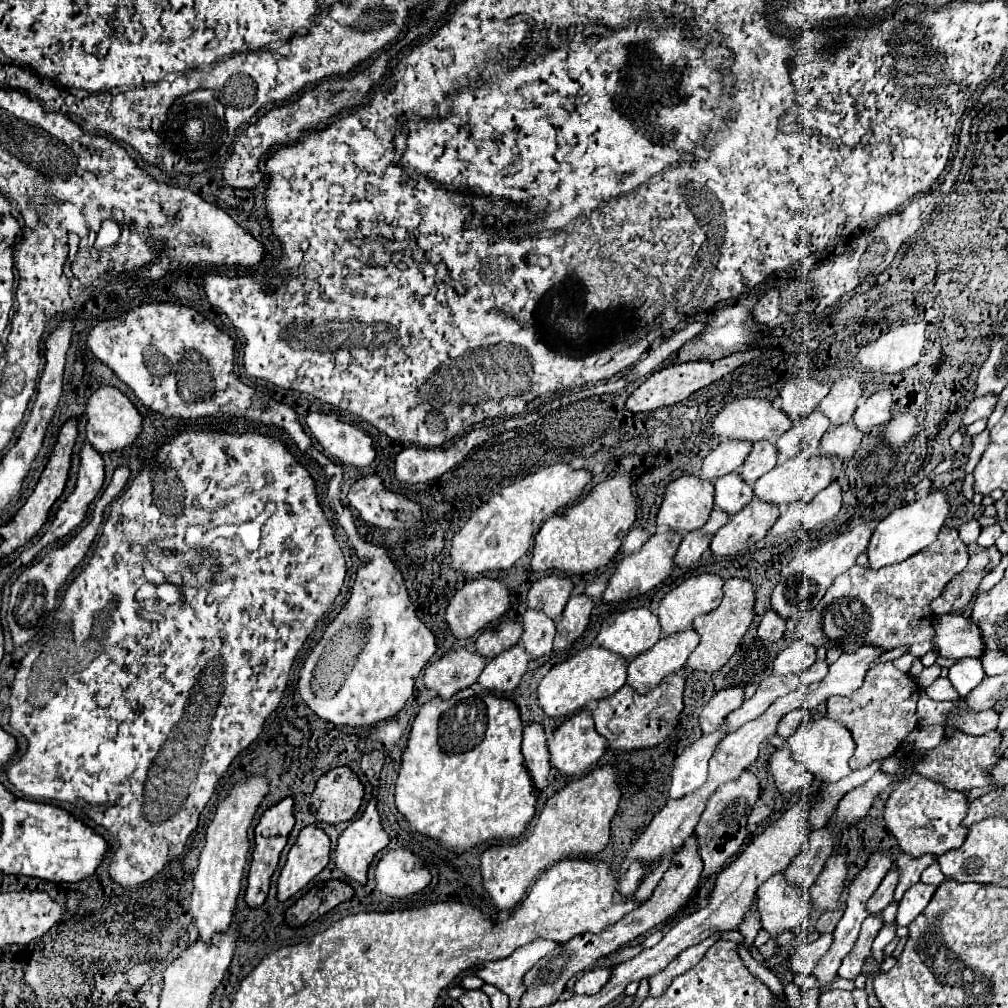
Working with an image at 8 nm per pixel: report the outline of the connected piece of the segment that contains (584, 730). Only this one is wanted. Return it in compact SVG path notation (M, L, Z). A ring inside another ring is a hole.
M588 710L570 716L548 744L550 762L562 774L578 776L590 770L606 752L608 742L594 730L594 720Z

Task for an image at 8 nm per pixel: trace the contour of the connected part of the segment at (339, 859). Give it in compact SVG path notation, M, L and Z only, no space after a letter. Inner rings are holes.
M368 804L364 814L340 834L336 846L336 868L348 878L366 884L366 872L372 858L386 848L388 842L390 838L380 824L376 804Z

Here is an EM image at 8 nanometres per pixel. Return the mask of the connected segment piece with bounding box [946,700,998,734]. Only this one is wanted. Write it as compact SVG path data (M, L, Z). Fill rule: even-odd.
M964 700L960 702L960 706L956 708L956 712L948 718L946 724L958 720L960 730L966 734L986 734L996 730L998 726L998 714L994 710L986 710L986 712L968 712Z

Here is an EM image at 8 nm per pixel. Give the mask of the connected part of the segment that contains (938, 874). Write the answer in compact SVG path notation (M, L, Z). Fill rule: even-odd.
M936 862L922 872L922 882L926 882L926 884L940 884L942 880L944 880L944 876L942 876L942 870Z

